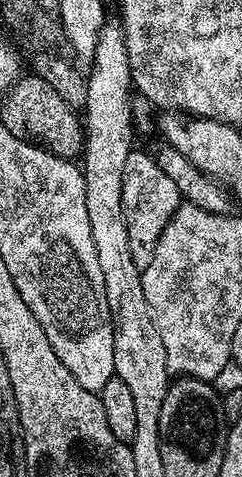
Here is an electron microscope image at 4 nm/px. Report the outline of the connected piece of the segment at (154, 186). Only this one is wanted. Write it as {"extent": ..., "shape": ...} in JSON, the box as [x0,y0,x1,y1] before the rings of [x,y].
{"extent":[121,149,182,270],"shape":[[[135,149],[128,155],[124,167],[124,186],[121,195],[124,207],[124,219],[128,226],[128,237],[132,247],[132,259],[136,267],[144,270],[156,251],[156,243],[167,226],[168,220],[182,204],[182,196],[176,183],[172,182],[158,164],[157,158],[141,149]]]}

